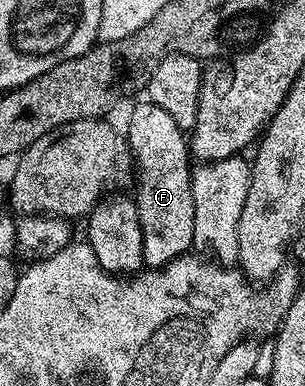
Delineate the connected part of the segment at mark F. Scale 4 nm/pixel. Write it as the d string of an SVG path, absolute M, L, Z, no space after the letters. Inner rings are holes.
M142 101L129 115L127 130L129 147L135 164L135 198L139 209L139 225L143 229L144 266L166 267L193 247L195 205L191 197L191 152L186 132L175 125L167 109Z

